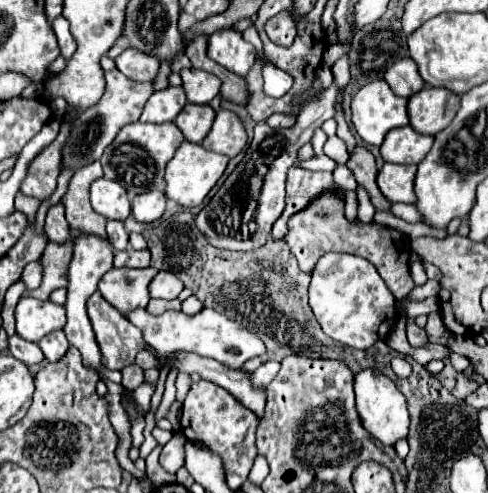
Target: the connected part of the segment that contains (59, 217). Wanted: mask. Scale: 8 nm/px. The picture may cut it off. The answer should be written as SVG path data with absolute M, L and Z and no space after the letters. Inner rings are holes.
M56 203L48 209L46 221L44 221L44 233L48 241L66 241L66 237L70 237L70 227L66 225L62 203Z

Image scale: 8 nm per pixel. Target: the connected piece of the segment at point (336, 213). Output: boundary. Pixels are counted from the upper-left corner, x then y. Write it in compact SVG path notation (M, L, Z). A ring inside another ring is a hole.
M326 193L320 199L316 199L310 207L306 207L302 213L296 213L290 221L288 221L290 233L284 237L290 245L290 251L294 253L294 257L298 259L298 265L302 271L310 273L310 269L314 269L318 257L322 257L324 253L336 251L336 253L350 253L350 255L360 255L368 261L372 261L372 265L378 269L378 273L382 275L382 279L386 281L388 289L392 291L392 295L400 301L406 293L410 293L414 289L414 281L410 277L410 269L408 269L408 259L410 259L410 239L402 233L398 233L396 229L372 223L348 223L344 217L344 203L342 197L338 193Z

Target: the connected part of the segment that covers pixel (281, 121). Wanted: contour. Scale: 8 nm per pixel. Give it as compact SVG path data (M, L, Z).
M272 115L268 121L266 121L270 127L292 127L296 123L296 115Z

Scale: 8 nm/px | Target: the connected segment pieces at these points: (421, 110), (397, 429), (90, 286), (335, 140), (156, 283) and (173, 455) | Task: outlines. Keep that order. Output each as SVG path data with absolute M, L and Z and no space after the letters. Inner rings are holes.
M424 87L408 99L410 127L424 135L436 135L446 129L456 115L460 97L448 89Z
M364 369L356 375L354 389L356 389L356 409L360 413L362 425L376 441L380 441L386 447L394 447L396 441L400 441L408 435L410 415L408 415L406 399L386 375L382 375L380 371L374 371L374 369Z
M82 237L74 243L74 261L70 263L70 283L68 283L68 317L86 317L86 299L96 291L98 281L106 271L112 269L112 253L108 241L100 237Z
M328 137L326 145L324 145L324 153L334 159L336 163L346 163L348 161L348 151L346 151L346 143L340 139L340 137Z
M160 271L154 281L150 283L150 297L152 299L176 299L178 293L184 289L182 281L170 273L170 271Z
M174 431L174 437L164 445L160 453L160 465L168 473L176 473L184 465L184 445L186 445L186 437L178 431Z

